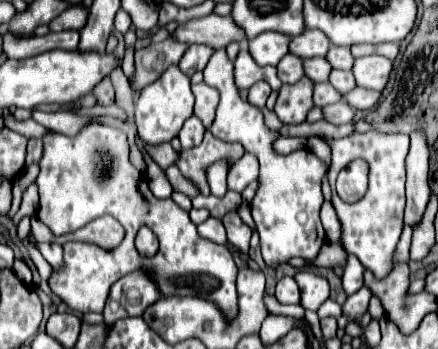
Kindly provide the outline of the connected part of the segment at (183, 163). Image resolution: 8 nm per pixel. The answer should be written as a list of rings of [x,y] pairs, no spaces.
[[[206,134],[204,142],[200,146],[196,146],[192,150],[182,150],[176,166],[180,168],[184,178],[188,178],[192,184],[198,186],[202,196],[210,196],[210,188],[208,188],[208,182],[204,176],[204,168],[216,160],[222,160],[222,158],[228,158],[232,164],[242,154],[244,154],[242,144],[238,144],[238,142],[228,144],[228,142],[224,142],[212,134]]]

